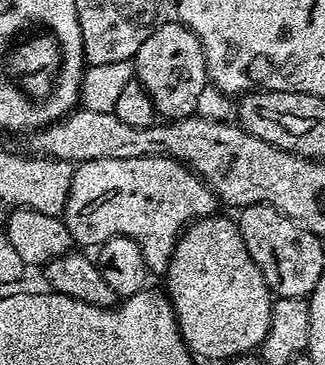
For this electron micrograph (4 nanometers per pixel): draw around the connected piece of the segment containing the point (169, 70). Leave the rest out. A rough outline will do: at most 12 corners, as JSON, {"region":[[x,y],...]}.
{"region":[[158,26],[134,76],[165,121],[197,115],[210,84],[204,46]]}

